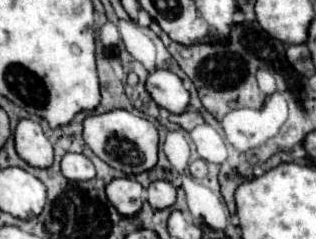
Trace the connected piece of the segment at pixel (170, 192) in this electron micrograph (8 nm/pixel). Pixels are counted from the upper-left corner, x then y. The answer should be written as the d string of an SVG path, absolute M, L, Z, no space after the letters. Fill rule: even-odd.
M167 180L153 182L147 188L147 192L149 192L149 198L147 200L149 200L149 204L153 208L167 208L167 206L173 206L173 202L175 202L175 188Z

